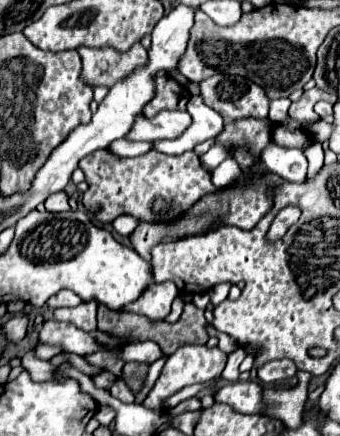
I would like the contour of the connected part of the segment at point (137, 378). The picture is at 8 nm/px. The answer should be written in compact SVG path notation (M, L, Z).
M126 363L124 369L122 369L122 375L124 375L124 381L126 385L132 389L132 393L140 393L142 389L142 383L146 381L146 375L148 375L148 363Z

